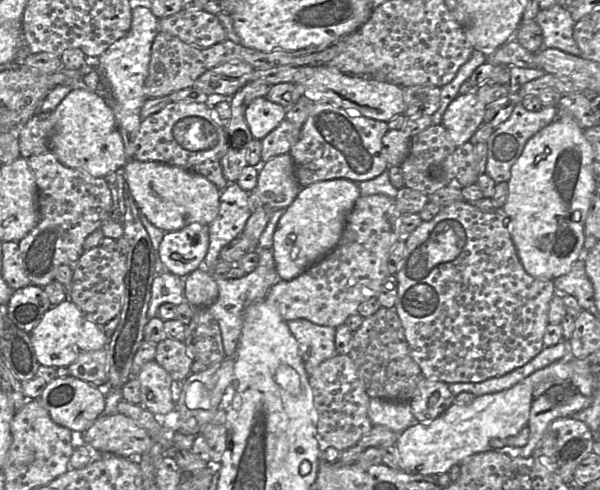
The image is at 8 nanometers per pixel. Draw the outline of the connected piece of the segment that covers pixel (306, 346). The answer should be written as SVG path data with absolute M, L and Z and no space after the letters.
M303 318L289 320L287 325L298 343L308 375L323 361L338 354L335 348L334 327L317 325Z

